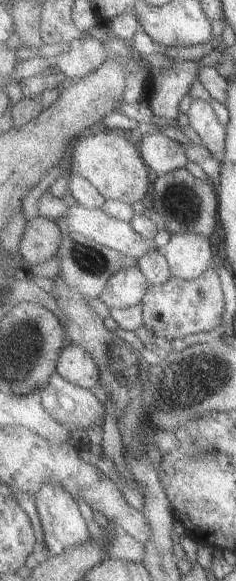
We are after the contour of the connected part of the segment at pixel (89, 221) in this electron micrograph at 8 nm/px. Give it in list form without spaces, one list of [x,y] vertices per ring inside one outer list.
[[[81,204],[72,205],[58,219],[61,220],[70,225],[69,232],[83,234],[137,261],[152,251],[163,250],[155,239],[150,240],[139,234],[131,222],[109,215],[103,208],[94,210]]]

